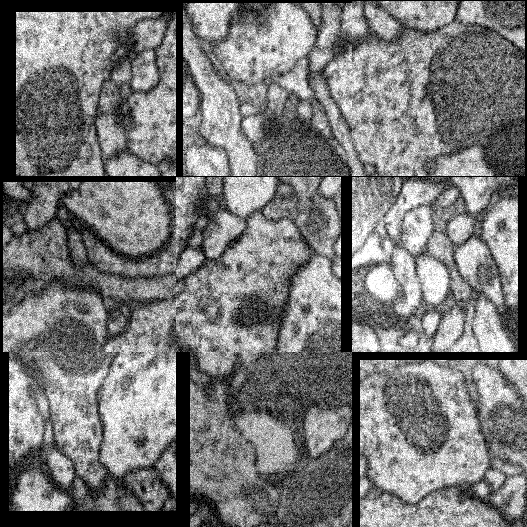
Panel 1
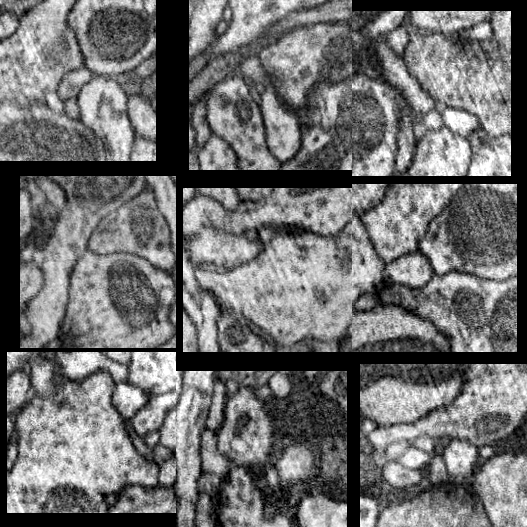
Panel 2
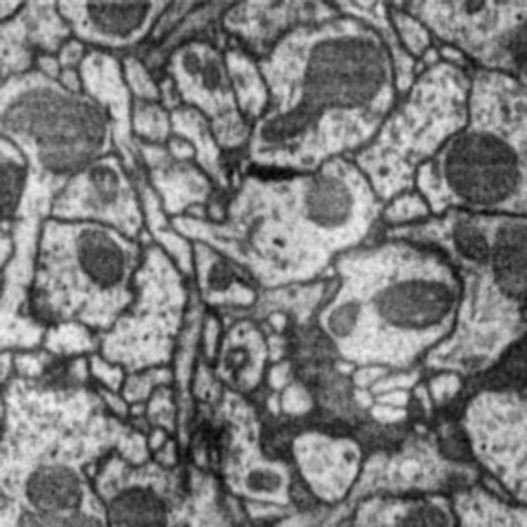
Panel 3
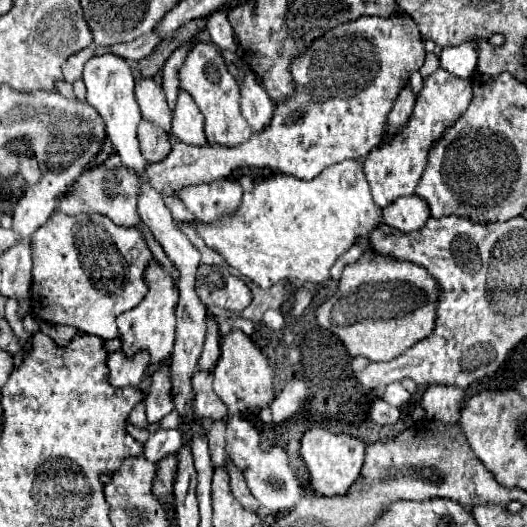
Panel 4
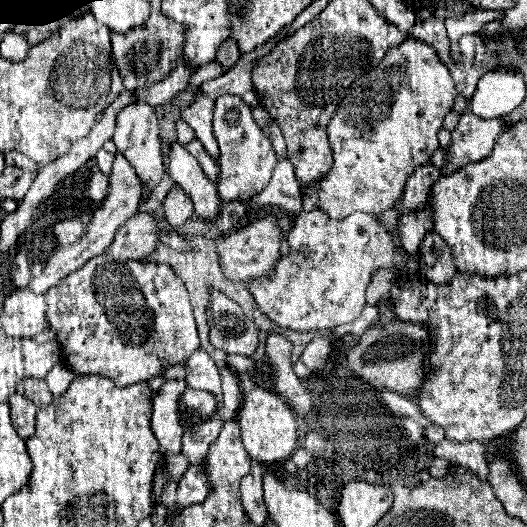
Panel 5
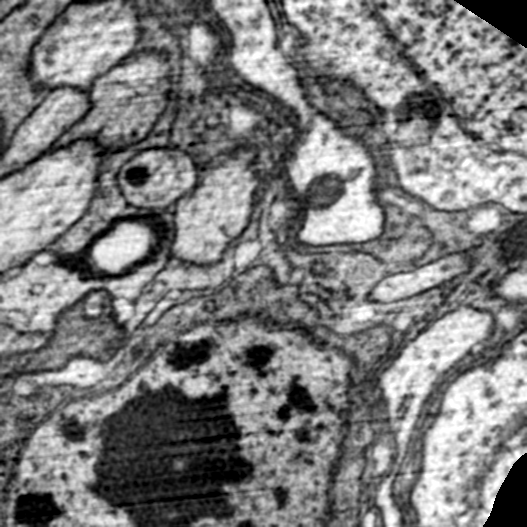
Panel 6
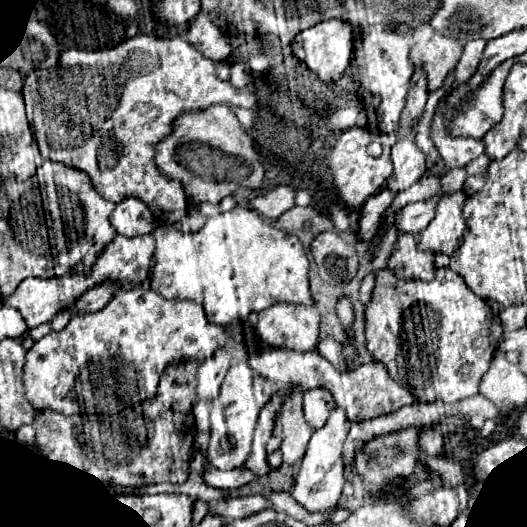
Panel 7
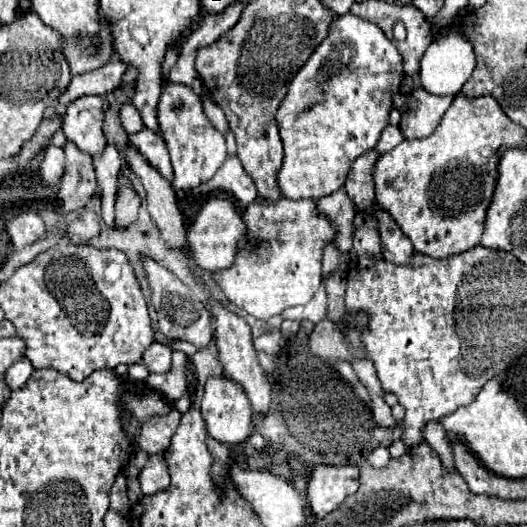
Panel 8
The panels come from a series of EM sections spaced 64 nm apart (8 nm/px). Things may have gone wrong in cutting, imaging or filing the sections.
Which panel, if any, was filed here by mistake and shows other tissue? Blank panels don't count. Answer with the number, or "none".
6

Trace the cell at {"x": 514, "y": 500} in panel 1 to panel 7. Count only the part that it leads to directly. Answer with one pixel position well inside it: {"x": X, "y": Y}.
{"x": 412, "y": 218}

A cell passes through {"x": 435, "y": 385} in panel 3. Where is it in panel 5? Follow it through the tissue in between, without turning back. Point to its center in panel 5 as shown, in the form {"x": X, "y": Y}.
{"x": 473, "y": 456}

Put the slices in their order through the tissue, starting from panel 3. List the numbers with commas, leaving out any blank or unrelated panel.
3, 2, 4, 7, 5, 8, 1

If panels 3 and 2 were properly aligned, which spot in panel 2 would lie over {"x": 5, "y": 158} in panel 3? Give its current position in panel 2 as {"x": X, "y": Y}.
{"x": 40, "y": 192}

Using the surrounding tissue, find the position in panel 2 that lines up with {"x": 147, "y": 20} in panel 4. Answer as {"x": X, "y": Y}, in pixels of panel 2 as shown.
{"x": 147, "y": 47}

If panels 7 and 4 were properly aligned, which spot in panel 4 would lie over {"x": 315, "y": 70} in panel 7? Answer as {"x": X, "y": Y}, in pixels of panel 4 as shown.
{"x": 330, "y": 435}

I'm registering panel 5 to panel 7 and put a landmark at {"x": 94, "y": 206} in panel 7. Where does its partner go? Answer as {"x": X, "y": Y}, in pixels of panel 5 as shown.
{"x": 472, "y": 250}

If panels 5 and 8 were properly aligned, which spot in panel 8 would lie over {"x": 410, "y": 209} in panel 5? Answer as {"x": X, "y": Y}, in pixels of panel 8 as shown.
{"x": 361, "y": 189}

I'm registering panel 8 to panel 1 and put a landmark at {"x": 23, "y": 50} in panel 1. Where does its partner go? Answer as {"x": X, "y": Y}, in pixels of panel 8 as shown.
{"x": 32, "y": 456}

